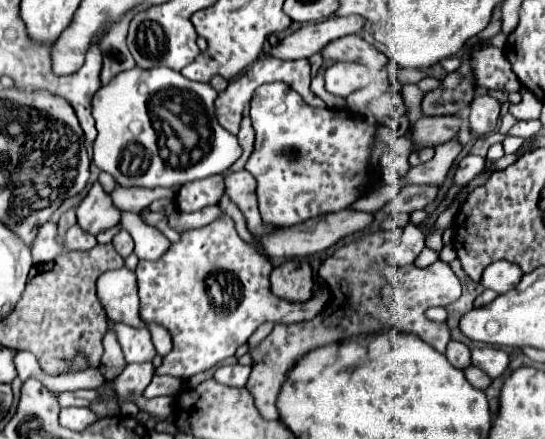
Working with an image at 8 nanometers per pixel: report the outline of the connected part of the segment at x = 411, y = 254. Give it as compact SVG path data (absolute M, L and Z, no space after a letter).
M407 224L399 242L399 248L395 248L391 254L385 256L385 262L391 266L405 266L405 264L413 264L415 258L421 254L421 250L425 248L425 234L421 228Z

